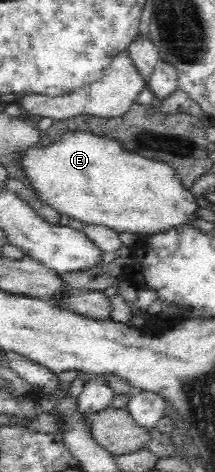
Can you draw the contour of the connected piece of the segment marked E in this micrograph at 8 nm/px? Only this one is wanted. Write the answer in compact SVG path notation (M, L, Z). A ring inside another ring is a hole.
M67 130L49 144L41 146L35 143L21 149L16 154L16 164L37 198L59 214L80 220L84 225L106 226L117 233L131 233L142 237L166 232L169 228L179 228L179 225L192 224L198 218L199 207L195 205L193 194L183 187L169 164L133 154L125 150L119 140L107 136L97 136L85 130Z

